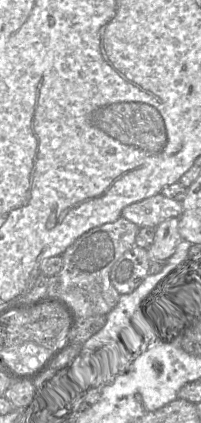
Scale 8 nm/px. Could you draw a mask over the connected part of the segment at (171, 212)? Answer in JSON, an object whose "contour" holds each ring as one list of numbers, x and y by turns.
{"contour":[[156,194,142,201,125,207,121,217,131,221,138,227,156,227,169,218,180,217,182,202]]}

